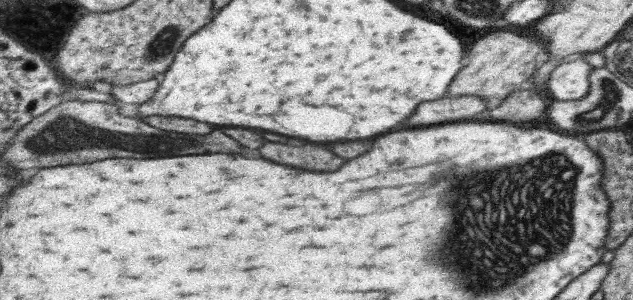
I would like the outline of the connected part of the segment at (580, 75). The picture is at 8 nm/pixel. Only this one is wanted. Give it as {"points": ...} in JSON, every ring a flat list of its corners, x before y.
{"points":[[581,57,562,62,551,73,550,94,554,100,579,100,591,91,591,66]]}

